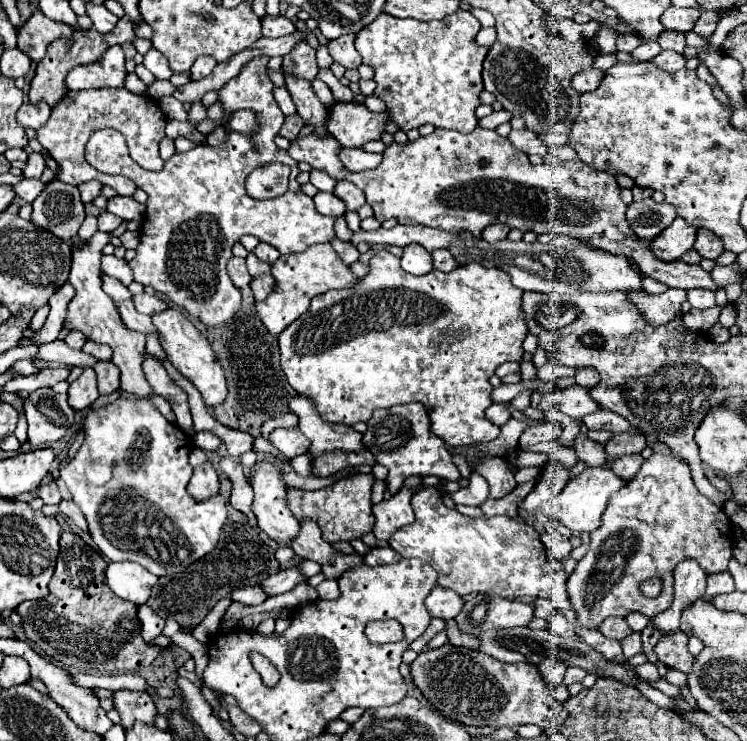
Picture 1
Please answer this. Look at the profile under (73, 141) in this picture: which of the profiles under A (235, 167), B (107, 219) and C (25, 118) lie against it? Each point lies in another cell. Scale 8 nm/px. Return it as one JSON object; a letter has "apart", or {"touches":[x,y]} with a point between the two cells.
{"A":{"touches":[128,153]},"B":"apart","C":{"touches":[47,119]}}

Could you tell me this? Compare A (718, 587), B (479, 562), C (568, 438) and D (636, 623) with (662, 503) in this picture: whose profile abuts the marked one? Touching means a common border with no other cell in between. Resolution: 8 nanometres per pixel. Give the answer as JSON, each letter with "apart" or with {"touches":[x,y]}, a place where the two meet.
{"A":{"touches":[718,572]},"B":{"touches":[573,607]},"C":"apart","D":{"touches":[640,613]}}

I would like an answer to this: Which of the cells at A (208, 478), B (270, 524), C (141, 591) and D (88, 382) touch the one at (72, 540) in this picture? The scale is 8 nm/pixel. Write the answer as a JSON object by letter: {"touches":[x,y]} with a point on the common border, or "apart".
{"A":"apart","B":"apart","C":{"touches":[113,591]},"D":"apart"}

